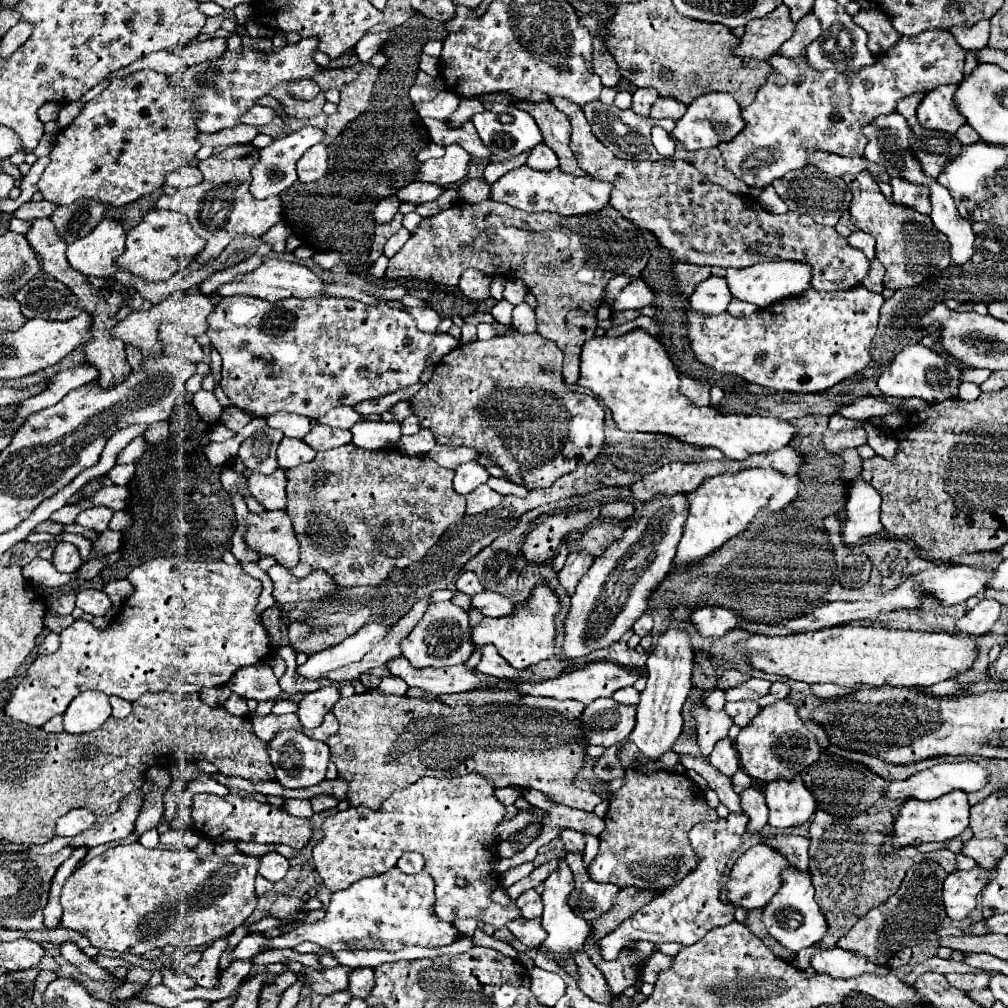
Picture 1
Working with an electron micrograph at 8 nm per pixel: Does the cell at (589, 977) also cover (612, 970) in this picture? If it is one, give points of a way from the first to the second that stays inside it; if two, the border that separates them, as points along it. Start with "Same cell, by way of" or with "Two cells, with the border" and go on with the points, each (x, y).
Two cells, with the border (584, 950), (599, 969), (599, 972), (602, 972), (610, 993), (616, 996)

